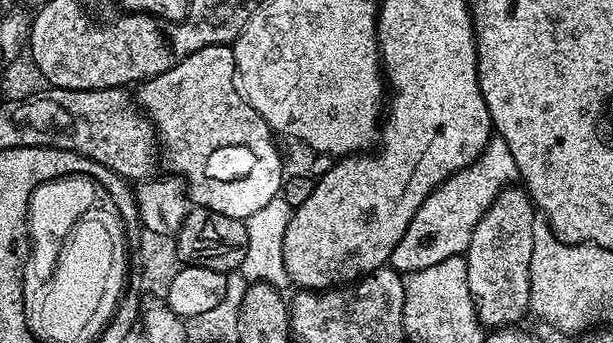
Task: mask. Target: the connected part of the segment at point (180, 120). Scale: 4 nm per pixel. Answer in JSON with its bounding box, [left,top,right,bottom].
[135,45,283,220]

